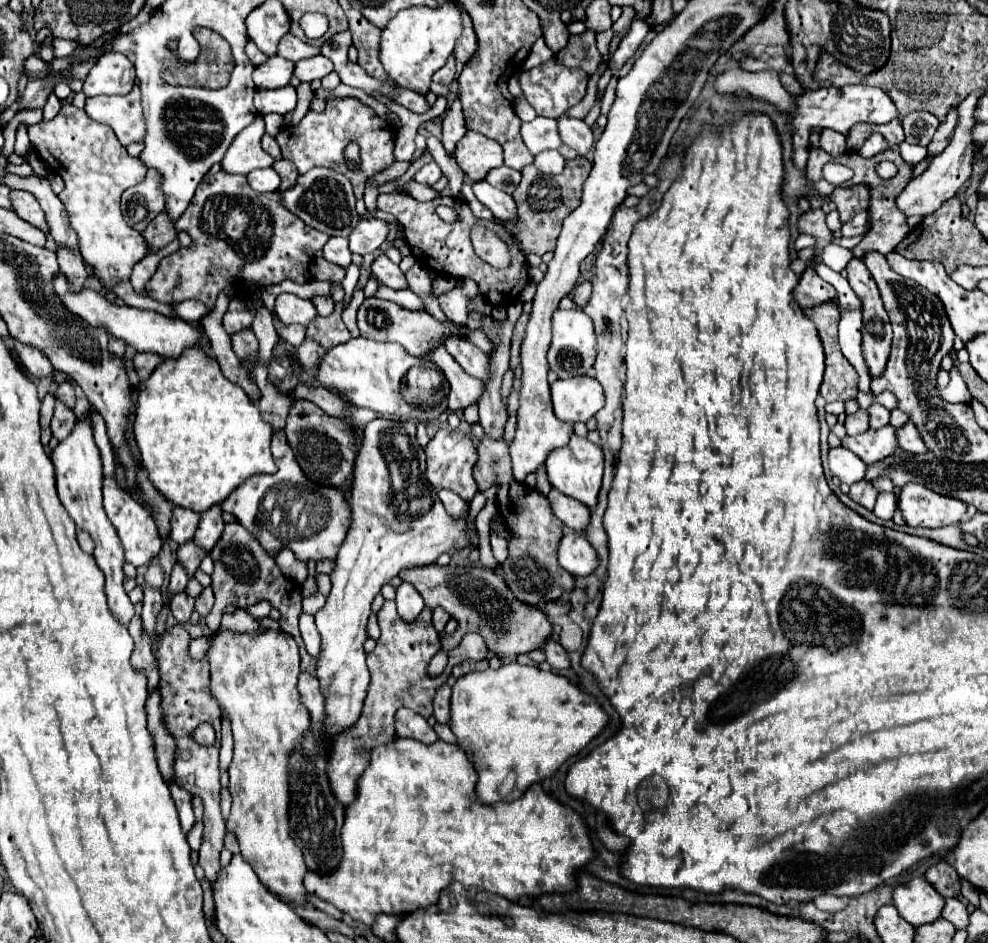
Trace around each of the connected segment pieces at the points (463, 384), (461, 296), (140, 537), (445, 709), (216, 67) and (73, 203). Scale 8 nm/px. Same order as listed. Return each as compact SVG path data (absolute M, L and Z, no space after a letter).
M436 347L430 355L430 361L442 369L446 379L450 381L450 411L464 411L470 405L476 405L484 395L486 385L474 377L470 377L456 361L448 355L444 347Z
M464 281L464 285L458 285L456 289L446 291L438 297L440 309L444 311L444 315L458 323L458 325L466 325L466 315L468 315L468 299L476 293L478 287L474 287L474 283Z
M92 409L92 423L94 423L94 437L96 437L96 443L102 451L102 461L104 461L104 511L110 519L110 523L114 525L120 541L122 541L122 547L124 547L124 561L126 563L132 563L136 567L142 567L146 565L150 559L154 559L158 553L160 553L160 547L162 547L162 539L158 535L158 529L154 525L154 519L148 511L142 509L140 503L136 503L128 493L124 493L118 483L114 481L114 451L112 451L112 445L110 445L110 439L106 435L106 425L104 425L104 419L100 417L100 413L96 413Z
M444 685L434 697L434 717L438 723L450 723L450 687Z
M210 29L192 31L200 41L200 55L194 63L172 67L162 73L162 79L170 85L196 85L208 89L220 89L228 83L230 71L234 69L234 57L230 45Z
M62 105L52 121L28 127L28 137L40 159L64 179L64 189L58 197L68 211L72 229L78 233L84 263L94 267L106 283L130 279L132 267L146 255L146 245L142 235L124 223L120 197L128 187L138 185L146 177L148 167L140 157L128 155L110 127L96 123L86 111L72 105Z

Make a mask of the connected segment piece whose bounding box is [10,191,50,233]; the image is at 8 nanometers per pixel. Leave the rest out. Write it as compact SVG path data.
M10 191L10 201L12 201L12 211L20 219L42 229L44 233L50 231L46 227L46 215L42 215L42 209L38 207L38 201L34 199L34 195L30 195L28 191Z

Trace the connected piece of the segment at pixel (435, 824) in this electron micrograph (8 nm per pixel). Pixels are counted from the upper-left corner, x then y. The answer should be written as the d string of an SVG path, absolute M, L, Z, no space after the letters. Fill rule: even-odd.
M396 739L394 743L390 743L390 747L376 747L374 753L370 753L370 767L364 771L360 783L358 783L358 797L352 805L348 805L346 809L346 819L344 819L344 827L342 827L342 847L344 847L344 855L342 855L342 863L338 865L338 869L330 875L318 875L314 871L308 871L304 875L304 887L308 893L336 905L342 913L350 915L356 921L362 921L366 925L372 925L376 915L380 913L388 913L388 915L408 915L414 913L418 909L426 909L430 905L438 903L440 891L444 891L446 887L450 887L454 881L462 883L466 889L482 889L486 893L498 895L508 899L510 903L520 903L522 897L526 899L536 899L540 895L546 893L570 893L578 887L576 875L578 871L582 871L590 861L596 859L594 847L592 847L592 839L588 835L588 827L582 821L582 817L572 811L570 807L558 803L556 799L552 799L540 783L534 783L534 787L530 787L530 791L526 791L526 795L522 795L520 799L512 801L512 803L494 803L494 805L486 805L476 797L476 781L478 781L478 773L472 767L468 755L458 747L458 745L450 745L450 743L432 743L432 745L424 745L418 743L414 739Z

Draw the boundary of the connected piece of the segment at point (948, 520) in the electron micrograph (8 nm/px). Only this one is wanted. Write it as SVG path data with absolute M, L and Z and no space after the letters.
M906 483L902 487L898 507L912 527L954 525L966 515L966 503L960 499L944 497L918 483Z

